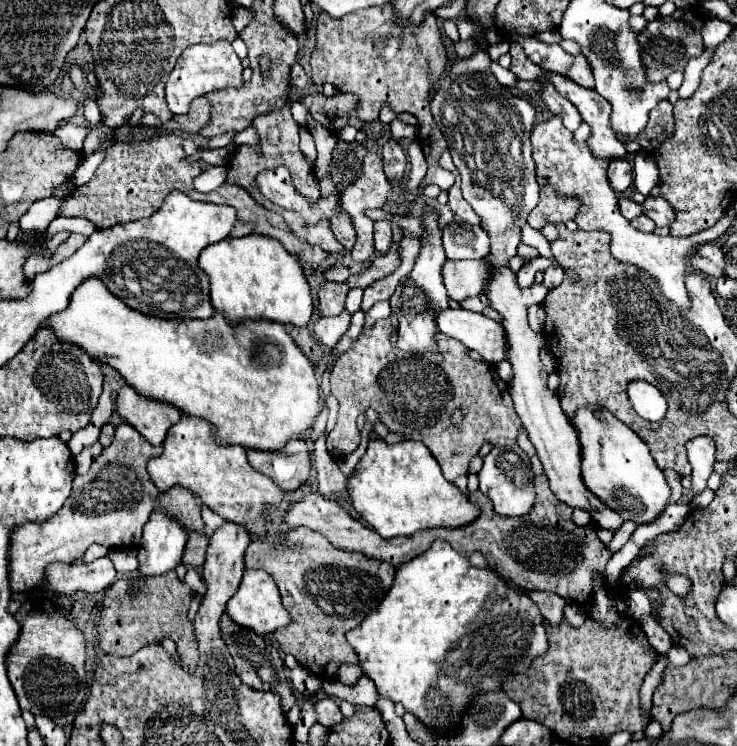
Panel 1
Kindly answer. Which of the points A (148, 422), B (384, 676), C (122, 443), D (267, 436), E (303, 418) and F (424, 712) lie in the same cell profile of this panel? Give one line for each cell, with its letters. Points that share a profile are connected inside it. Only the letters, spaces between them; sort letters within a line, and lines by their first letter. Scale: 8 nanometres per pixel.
A
B F
C
D E

